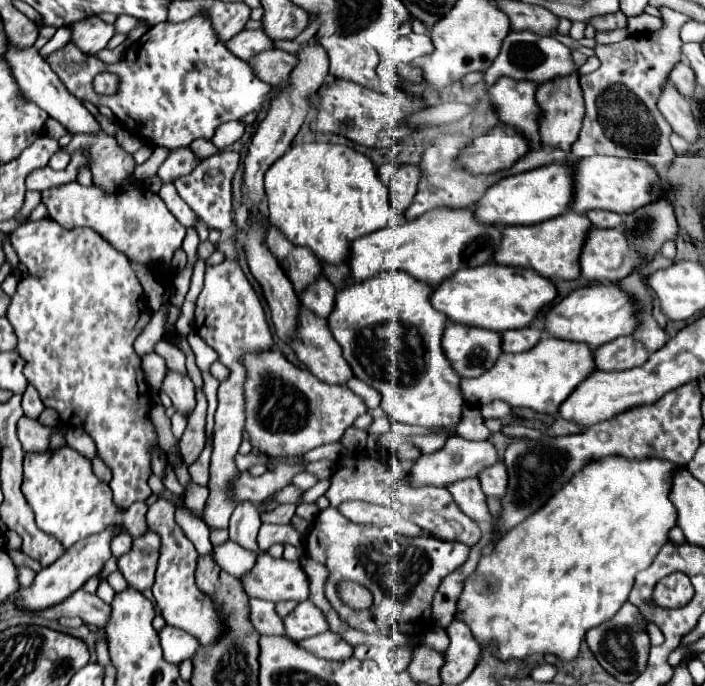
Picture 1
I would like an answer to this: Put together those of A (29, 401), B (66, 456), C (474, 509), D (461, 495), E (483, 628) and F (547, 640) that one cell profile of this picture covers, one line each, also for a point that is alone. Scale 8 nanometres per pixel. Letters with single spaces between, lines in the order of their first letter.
A
B
C D
E F

